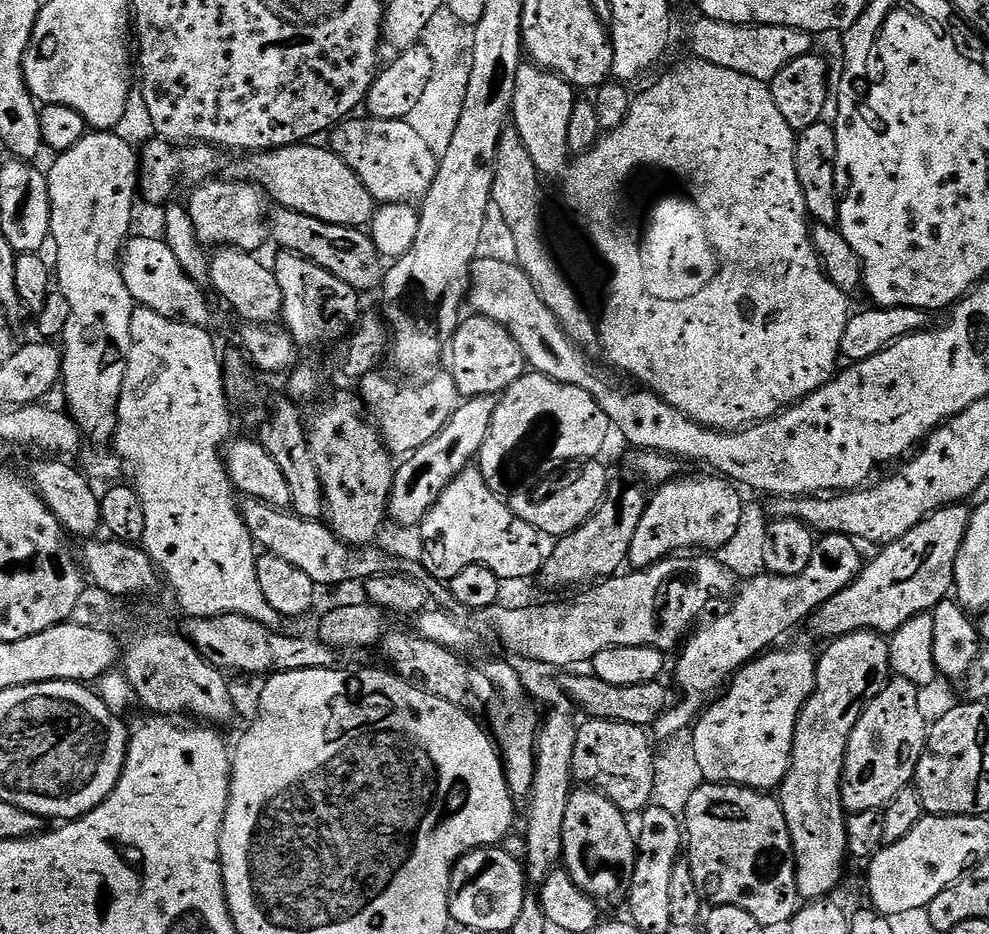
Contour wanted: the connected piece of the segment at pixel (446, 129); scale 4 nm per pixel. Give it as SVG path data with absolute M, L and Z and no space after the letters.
M445 4L430 18L422 45L431 54L433 74L426 91L408 115L407 122L422 138L426 138L428 146L434 150L442 150L450 144L465 104L471 72L467 60L474 50L474 26L458 22Z

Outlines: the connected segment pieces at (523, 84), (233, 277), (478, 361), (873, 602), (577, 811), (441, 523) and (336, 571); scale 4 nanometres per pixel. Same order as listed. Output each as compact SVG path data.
M531 62L521 63L518 70L518 78L514 86L514 98L512 99L511 123L516 133L526 142L526 150L530 150L530 158L534 158L534 166L540 171L541 177L559 177L569 167L570 153L568 151L568 135L570 134L570 114L574 114L578 103L577 93L571 84L568 84L560 76L555 76L544 68L538 68Z
M221 247L217 256L210 260L210 285L238 315L252 326L272 326L282 316L282 289L271 267L250 252L239 252L236 248Z
M468 314L461 319L452 335L450 356L452 365L450 371L454 378L461 397L474 396L499 397L514 382L526 375L526 365L522 350L518 350L518 342L510 338L510 334L490 318Z
M961 502L951 504L949 508L940 508L932 513L927 520L923 520L914 530L910 530L902 538L883 545L880 553L872 561L865 563L860 569L856 581L846 590L834 594L820 609L820 632L827 638L845 636L851 632L878 632L891 634L896 632L902 622L910 622L923 612L932 612L943 600L949 599L954 585L954 562L958 558L958 550L962 546L962 538L966 538L966 526L972 517L969 505Z
M573 791L566 806L566 822L562 826L563 871L587 896L597 902L616 900L627 893L636 869L638 840L628 829L629 817L603 792Z
M469 466L457 474L446 486L446 490L438 498L438 502L424 516L418 525L421 538L424 539L424 568L441 582L454 578L454 574L462 574L466 566L486 566L486 570L494 570L494 574L502 582L508 580L528 580L539 577L552 551L553 541L538 531L530 522L513 514L509 501L494 494L490 486L486 486L486 478L482 478L479 467Z
M250 499L243 501L242 515L257 549L263 550L269 556L277 556L285 562L290 562L290 566L302 570L302 574L306 574L318 586L337 586L342 582L355 580L366 582L372 576L383 576L386 571L386 556L379 547L369 546L357 550L341 542L327 523L320 520L307 520L291 510L275 508L260 500Z

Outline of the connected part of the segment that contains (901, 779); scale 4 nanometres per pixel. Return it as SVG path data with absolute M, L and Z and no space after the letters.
M892 678L889 679L888 685L864 708L864 713L860 715L850 734L844 755L844 776L840 780L840 801L844 804L845 813L883 810L903 788L913 783L920 756L928 742L929 730L929 725L924 724L924 712L920 709L920 696L922 696L921 689L915 684Z

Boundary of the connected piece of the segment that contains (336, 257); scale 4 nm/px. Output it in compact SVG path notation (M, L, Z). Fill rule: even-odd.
M277 207L270 216L270 236L273 241L277 240L281 244L279 247L283 251L296 252L302 258L322 266L327 272L334 274L334 278L346 282L361 294L372 292L375 288L377 291L383 285L386 271L385 261L382 259L380 251L374 246L371 235L359 227L347 224L327 224L318 218L310 218L306 214L298 214L289 208Z

